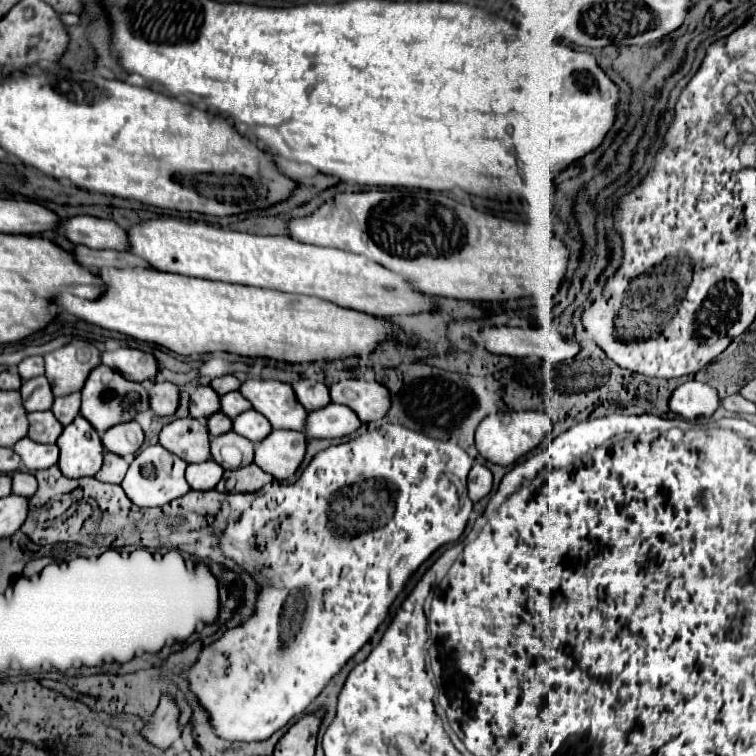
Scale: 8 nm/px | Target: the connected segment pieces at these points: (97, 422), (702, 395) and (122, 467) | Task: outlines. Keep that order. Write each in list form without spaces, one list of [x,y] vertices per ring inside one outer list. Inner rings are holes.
[[[99,364],[97,368],[91,370],[91,374],[87,376],[83,390],[81,390],[81,414],[91,422],[91,426],[103,434],[107,428],[111,428],[113,424],[125,422],[133,418],[133,412],[137,410],[147,410],[147,392],[141,388],[141,384],[125,380],[119,372]]]
[[[689,380],[675,388],[669,398],[669,410],[683,416],[685,420],[709,418],[719,406],[719,396],[709,384]]]
[[[105,450],[105,460],[101,470],[95,474],[95,478],[99,482],[111,482],[111,484],[121,484],[125,472],[129,468],[129,462],[123,456],[117,456],[113,452]]]

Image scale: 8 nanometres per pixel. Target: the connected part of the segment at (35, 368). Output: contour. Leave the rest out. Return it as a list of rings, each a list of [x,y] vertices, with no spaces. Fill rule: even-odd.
[[[27,356],[21,360],[19,364],[19,376],[21,380],[29,380],[33,376],[41,376],[45,372],[45,366],[43,366],[43,356]]]

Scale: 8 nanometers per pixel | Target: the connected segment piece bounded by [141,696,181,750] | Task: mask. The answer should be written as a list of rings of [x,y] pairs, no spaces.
[[[163,696],[155,712],[155,720],[145,724],[145,728],[141,730],[141,736],[155,748],[167,750],[181,736],[177,726],[177,716],[179,716],[179,710],[175,702],[169,696]]]

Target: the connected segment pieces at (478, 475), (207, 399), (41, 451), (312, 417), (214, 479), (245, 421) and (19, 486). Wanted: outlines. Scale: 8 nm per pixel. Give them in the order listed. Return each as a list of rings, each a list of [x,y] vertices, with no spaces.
[[[473,464],[469,472],[469,498],[473,502],[481,500],[491,492],[491,484],[493,484],[493,474],[483,464]]]
[[[203,384],[197,386],[197,390],[191,394],[189,400],[189,412],[193,418],[207,418],[219,412],[219,396],[213,392],[211,386]]]
[[[21,438],[13,450],[21,456],[21,462],[29,472],[51,468],[59,460],[59,448],[55,444],[39,444],[31,438]]]
[[[329,402],[323,408],[307,412],[303,434],[307,438],[343,438],[355,432],[359,426],[361,420],[351,408]]]
[[[205,460],[205,462],[193,462],[187,466],[185,478],[193,490],[213,490],[215,484],[221,480],[223,468],[215,464],[215,460]]]
[[[251,408],[233,418],[233,430],[237,434],[249,438],[251,442],[259,442],[259,440],[263,440],[263,436],[267,436],[267,432],[271,432],[271,424],[265,420],[263,414],[259,414]]]
[[[15,472],[13,474],[13,486],[11,486],[13,494],[29,498],[35,492],[35,488],[37,488],[37,480],[33,474],[27,474],[27,472]]]

